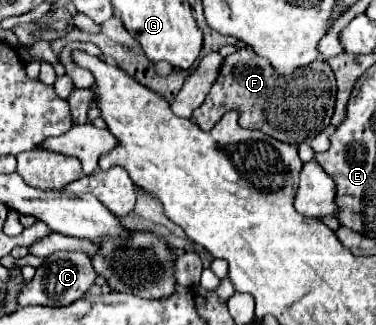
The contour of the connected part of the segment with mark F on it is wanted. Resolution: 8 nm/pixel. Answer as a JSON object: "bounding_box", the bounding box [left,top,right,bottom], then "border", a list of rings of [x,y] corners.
{"bounding_box":[192,46,336,144],"border":[[[242,46],[224,60],[212,90],[208,92],[202,106],[194,110],[192,118],[202,130],[210,130],[224,112],[240,108],[238,124],[242,128],[260,130],[288,144],[300,144],[318,136],[330,124],[334,100],[336,78],[326,62],[318,60],[300,70],[294,70],[288,76],[282,76],[268,64],[268,60],[256,56],[252,48]]]}

